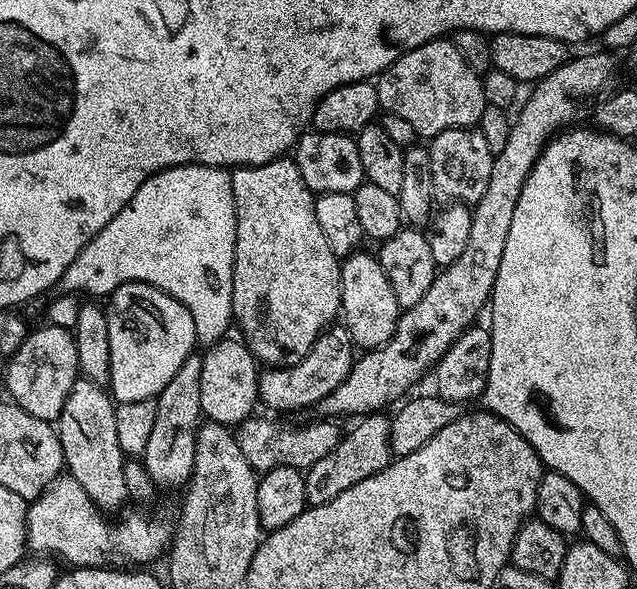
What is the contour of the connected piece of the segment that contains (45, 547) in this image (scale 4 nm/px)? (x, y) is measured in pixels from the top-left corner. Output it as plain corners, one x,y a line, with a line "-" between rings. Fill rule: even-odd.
59,476
54,479
53,482
50,483
49,486
46,487
45,490
43,490
42,495
39,496
38,498
33,499
27,505
26,507
26,544
27,547
31,551
35,550
36,553
35,555
38,556
46,556
42,554
55,554
56,557
58,558
63,558
64,561
67,562
67,567
70,568
98,568
103,565
102,562
105,560
105,558
127,558
128,561
127,563
130,564
146,564
142,562
150,562
153,560
153,558
158,558
167,553
169,551
171,545
172,545
172,526
170,523
170,526
168,523
165,522
164,519
162,518
150,518
146,519
144,515
142,514
126,514
123,516
122,519
119,520
118,523
114,522
109,522
108,519
105,518
104,515
102,514
103,511
100,509
99,505
97,502
94,502
90,497
88,496
88,492
84,492
84,488
80,488
80,484
78,481
76,481
74,478
71,478
69,476

